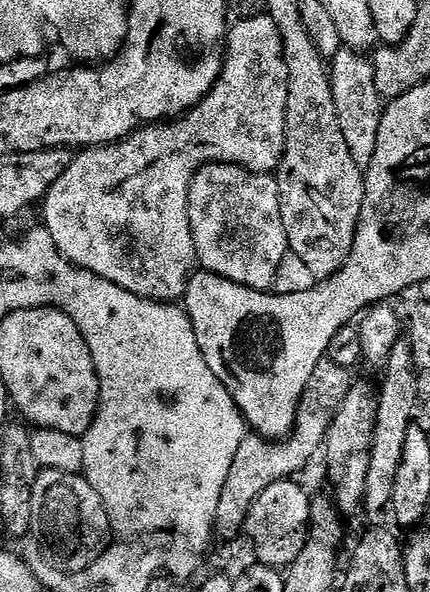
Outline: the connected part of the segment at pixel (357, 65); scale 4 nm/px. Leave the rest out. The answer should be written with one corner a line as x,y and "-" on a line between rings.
339,49
335,60
330,60
329,74
341,139
345,141
347,151
356,165
365,169
373,161
373,152
377,150
377,129
385,107
375,88
375,68
363,59
366,58
362,54

